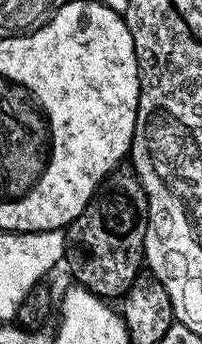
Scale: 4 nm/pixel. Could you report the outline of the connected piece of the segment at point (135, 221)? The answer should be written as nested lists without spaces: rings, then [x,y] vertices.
[[[116,170],[99,185],[95,197],[87,209],[65,229],[65,264],[71,267],[76,285],[88,288],[94,296],[122,298],[131,288],[131,283],[141,274],[145,261],[143,243],[147,229],[147,195],[134,171]]]

